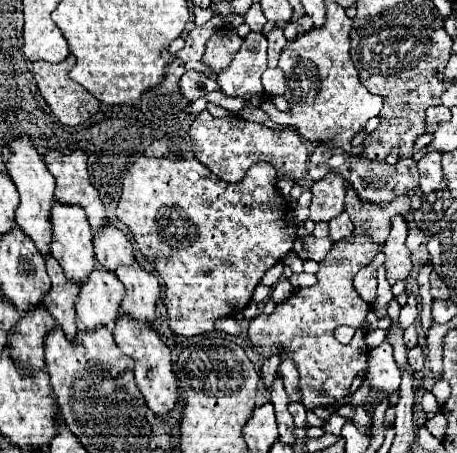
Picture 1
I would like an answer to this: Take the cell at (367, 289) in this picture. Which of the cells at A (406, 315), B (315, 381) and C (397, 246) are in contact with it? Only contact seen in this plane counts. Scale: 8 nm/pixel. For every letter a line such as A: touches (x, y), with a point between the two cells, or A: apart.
A: apart
B: touches (356, 274)
C: touches (383, 257)

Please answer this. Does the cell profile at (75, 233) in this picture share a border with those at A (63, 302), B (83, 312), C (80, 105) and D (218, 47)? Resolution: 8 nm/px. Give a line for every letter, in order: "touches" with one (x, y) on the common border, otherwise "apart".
A: touches (62, 269)
B: touches (89, 274)
C: apart
D: apart

